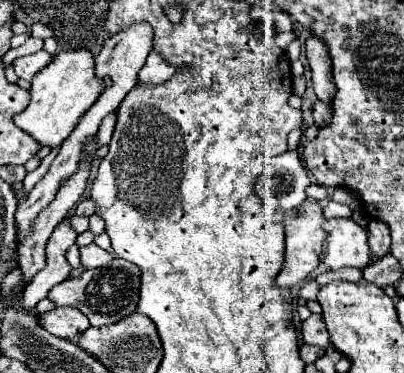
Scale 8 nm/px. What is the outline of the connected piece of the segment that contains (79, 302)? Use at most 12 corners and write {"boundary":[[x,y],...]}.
{"boundary":[[125,259],[55,285],[55,305],[95,327],[137,309],[141,271]]}

